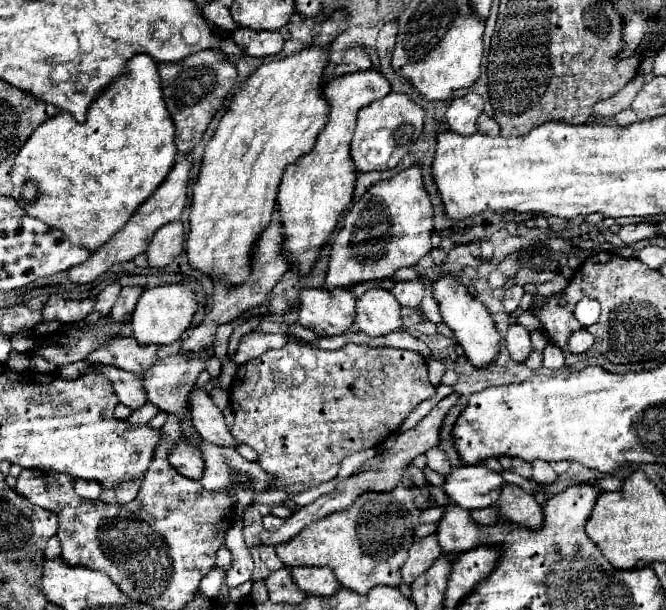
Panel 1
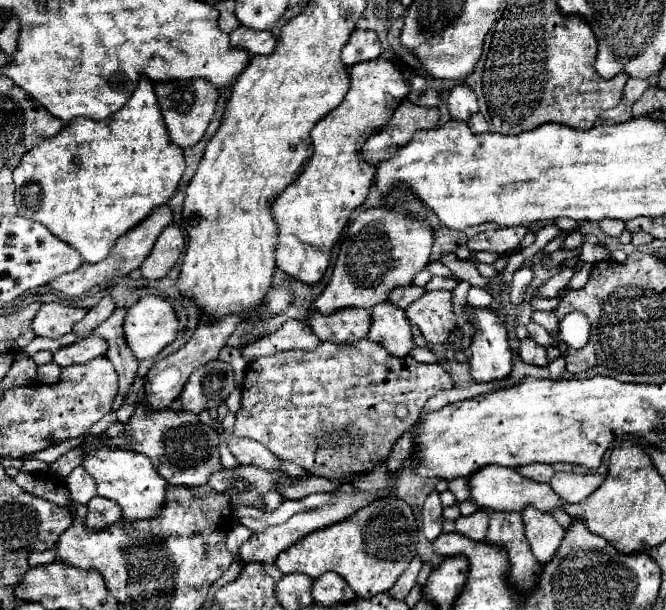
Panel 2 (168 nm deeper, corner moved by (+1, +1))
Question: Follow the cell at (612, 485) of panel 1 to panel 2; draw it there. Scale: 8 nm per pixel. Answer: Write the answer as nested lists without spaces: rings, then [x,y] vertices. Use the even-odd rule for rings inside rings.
[[[554,473],[554,477],[550,479],[550,485],[564,501],[580,503],[590,493],[594,493],[602,485],[602,481],[604,481],[604,477],[598,473],[586,473],[586,475]]]

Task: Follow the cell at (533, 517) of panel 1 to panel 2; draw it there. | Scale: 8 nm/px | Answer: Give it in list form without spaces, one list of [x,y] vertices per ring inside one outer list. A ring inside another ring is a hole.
[[[526,507],[522,511],[526,537],[532,547],[532,553],[536,559],[546,565],[558,551],[562,539],[564,539],[564,527],[556,523],[556,519],[548,513],[540,513],[534,507]]]

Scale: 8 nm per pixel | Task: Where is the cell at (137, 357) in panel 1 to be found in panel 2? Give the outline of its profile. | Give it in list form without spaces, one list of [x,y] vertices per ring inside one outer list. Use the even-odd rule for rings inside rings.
[[[98,335],[84,337],[76,343],[60,347],[54,353],[54,363],[60,367],[68,367],[72,363],[80,365],[80,363],[86,363],[98,355],[106,355],[106,349],[108,349],[108,343],[102,337],[98,337]]]

